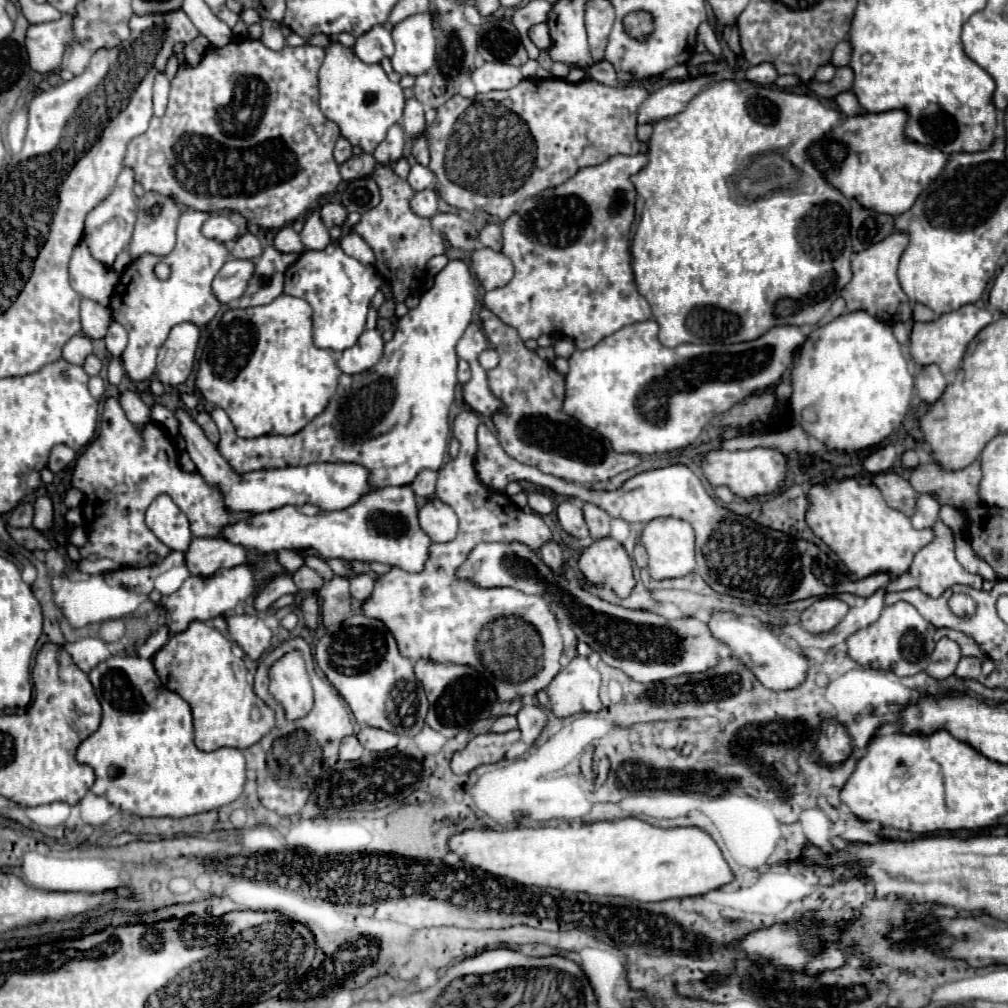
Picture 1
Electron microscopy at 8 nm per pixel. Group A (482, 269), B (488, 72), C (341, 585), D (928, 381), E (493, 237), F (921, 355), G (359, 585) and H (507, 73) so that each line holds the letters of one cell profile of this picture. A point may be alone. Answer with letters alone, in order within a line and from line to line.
A
B H
C
D
E
F
G

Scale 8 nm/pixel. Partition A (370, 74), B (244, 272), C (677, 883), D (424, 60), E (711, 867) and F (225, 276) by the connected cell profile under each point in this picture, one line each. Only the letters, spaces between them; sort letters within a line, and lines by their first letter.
A
B F
C E
D

